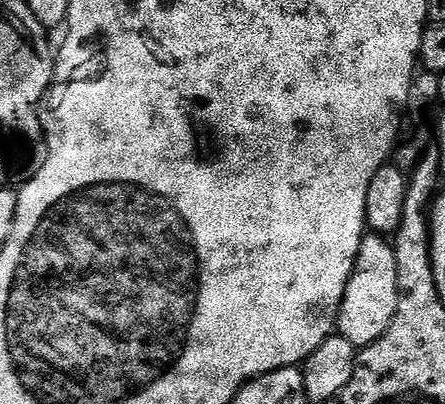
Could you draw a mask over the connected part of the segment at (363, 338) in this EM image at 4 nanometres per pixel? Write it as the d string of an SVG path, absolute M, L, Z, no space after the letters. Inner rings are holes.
M368 234L360 242L358 258L354 262L354 270L348 279L346 294L342 298L340 319L338 321L339 335L345 336L357 350L370 346L386 334L390 322L398 306L398 262L394 262L394 250L391 243L383 235Z

